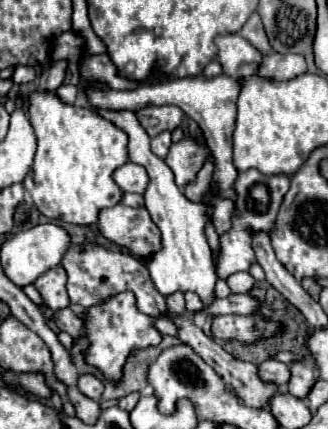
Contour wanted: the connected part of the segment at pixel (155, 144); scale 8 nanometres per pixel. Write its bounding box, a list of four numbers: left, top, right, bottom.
[151,131,171,157]

